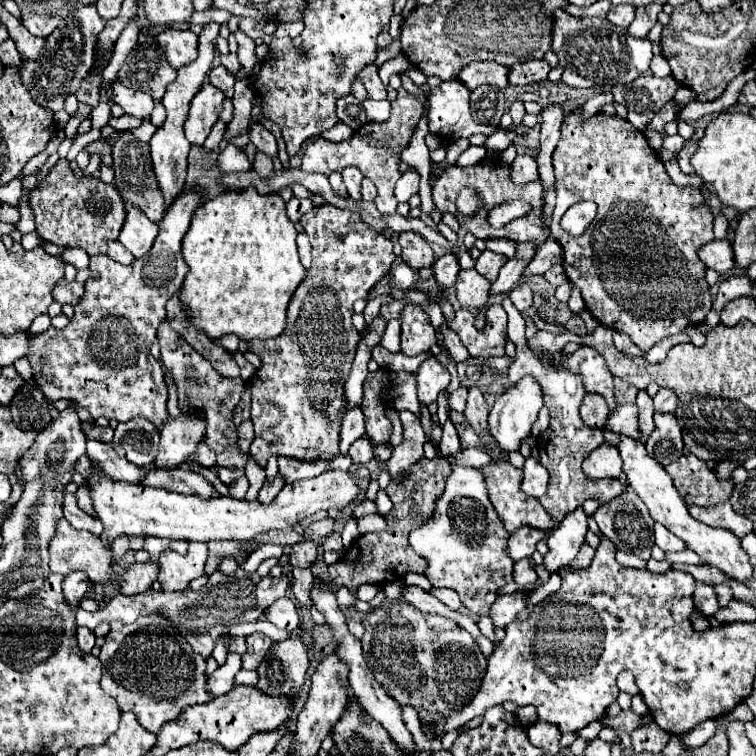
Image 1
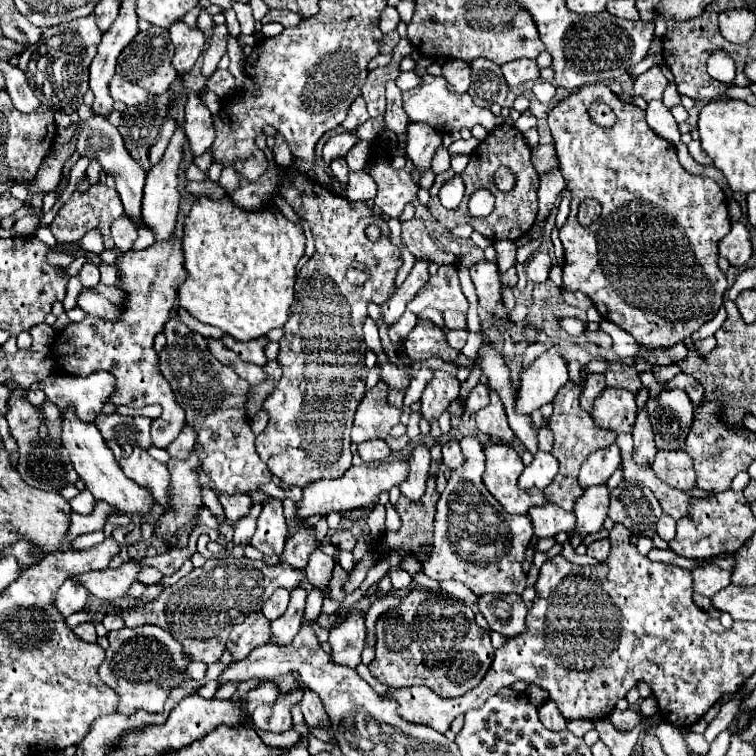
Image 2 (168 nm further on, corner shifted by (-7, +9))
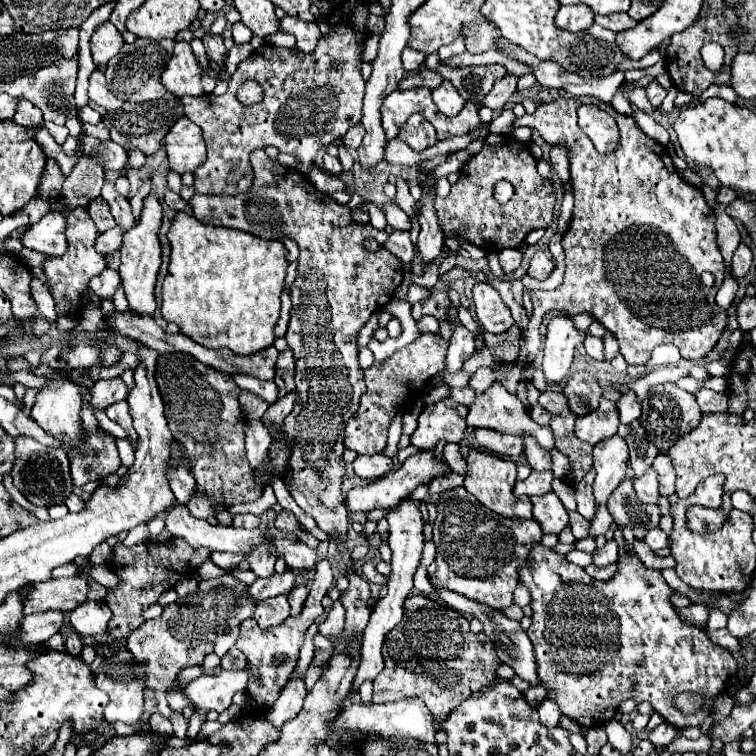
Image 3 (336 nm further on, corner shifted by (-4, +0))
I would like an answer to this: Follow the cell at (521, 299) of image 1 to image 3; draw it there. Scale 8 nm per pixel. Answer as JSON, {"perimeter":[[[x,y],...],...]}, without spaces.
{"perimeter":[[[536,251],[534,257],[532,257],[532,261],[530,261],[528,273],[530,273],[530,277],[542,281],[542,279],[546,279],[552,273],[552,269],[554,269],[552,259],[548,259],[548,255],[544,251]]]}

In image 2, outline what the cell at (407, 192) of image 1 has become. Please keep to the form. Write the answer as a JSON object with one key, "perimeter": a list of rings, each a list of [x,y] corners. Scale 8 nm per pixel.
{"perimeter":[[[413,122],[409,128],[409,140],[407,140],[407,158],[413,162],[417,174],[423,174],[431,168],[431,158],[441,144],[443,134],[439,134],[435,128],[423,122]]]}

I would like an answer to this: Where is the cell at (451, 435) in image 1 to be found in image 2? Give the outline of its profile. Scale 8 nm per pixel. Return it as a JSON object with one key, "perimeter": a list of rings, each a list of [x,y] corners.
{"perimeter":[[[449,436],[447,442],[443,444],[443,462],[449,470],[459,468],[463,462],[463,454],[461,454],[461,448],[459,448],[459,442],[455,436]]]}

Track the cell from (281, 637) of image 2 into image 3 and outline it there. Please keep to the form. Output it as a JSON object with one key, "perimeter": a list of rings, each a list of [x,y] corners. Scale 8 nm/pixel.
{"perimeter":[[[302,583],[302,585],[294,585],[292,587],[292,591],[288,593],[288,601],[290,601],[290,607],[292,607],[292,611],[290,611],[290,615],[298,615],[298,611],[302,609],[302,605],[304,605],[304,601],[306,601],[306,597],[308,597],[309,588]]]}

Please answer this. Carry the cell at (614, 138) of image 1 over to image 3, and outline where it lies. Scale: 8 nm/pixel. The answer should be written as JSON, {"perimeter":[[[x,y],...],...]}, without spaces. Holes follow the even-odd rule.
{"perimeter":[[[560,97],[560,99],[550,101],[550,103],[540,103],[538,109],[536,109],[536,113],[532,113],[532,115],[526,113],[526,115],[520,117],[520,119],[516,117],[512,129],[522,127],[522,125],[528,125],[528,127],[536,129],[536,131],[542,135],[542,139],[544,139],[546,143],[550,143],[550,145],[566,145],[566,147],[568,147],[568,151],[570,151],[570,175],[572,175],[570,183],[572,183],[572,187],[574,187],[574,199],[576,199],[576,201],[574,201],[574,213],[572,213],[570,227],[568,227],[568,231],[566,231],[566,235],[564,235],[564,239],[562,239],[562,243],[564,243],[564,255],[566,255],[566,273],[564,273],[564,281],[562,281],[560,287],[556,287],[556,289],[552,289],[552,291],[532,291],[534,315],[532,315],[532,319],[530,319],[528,329],[522,333],[520,361],[532,363],[532,361],[536,359],[536,355],[538,355],[538,351],[540,351],[540,333],[538,333],[538,327],[540,327],[540,323],[542,323],[542,317],[544,317],[548,311],[562,311],[562,313],[572,313],[572,315],[574,315],[574,313],[592,313],[592,315],[596,317],[596,321],[600,321],[600,323],[618,339],[618,343],[620,343],[620,353],[624,355],[624,359],[626,359],[628,365],[644,365],[644,363],[650,359],[652,349],[654,349],[656,345],[662,345],[662,343],[674,343],[674,345],[682,351],[682,357],[688,359],[688,361],[702,361],[702,359],[714,349],[714,345],[718,343],[718,339],[722,337],[722,333],[724,333],[724,329],[726,329],[726,325],[728,325],[728,313],[726,313],[724,309],[720,309],[720,307],[716,305],[716,301],[714,301],[714,295],[716,295],[716,291],[720,289],[722,279],[724,279],[724,259],[722,259],[720,249],[718,249],[718,245],[716,245],[714,211],[706,205],[702,191],[696,189],[696,187],[692,187],[692,185],[688,185],[688,183],[678,175],[678,171],[676,171],[676,167],[674,167],[674,163],[672,163],[672,159],[670,159],[666,147],[662,147],[660,143],[656,143],[656,141],[652,141],[650,137],[646,137],[646,135],[638,129],[636,121],[634,121],[632,117],[616,113],[610,105],[604,105],[604,103],[598,101],[598,99],[592,99],[592,97],[570,97],[570,99]],[[584,103],[594,103],[594,105],[598,105],[598,107],[604,107],[604,111],[616,119],[618,129],[620,129],[620,147],[618,147],[614,153],[610,153],[610,155],[600,155],[600,153],[594,149],[594,145],[592,145],[592,141],[588,139],[588,135],[578,127],[576,109],[578,109],[580,105],[584,105]],[[704,271],[710,271],[710,273],[714,275],[714,285],[712,285],[712,287],[702,285],[700,275],[702,275]]]}

